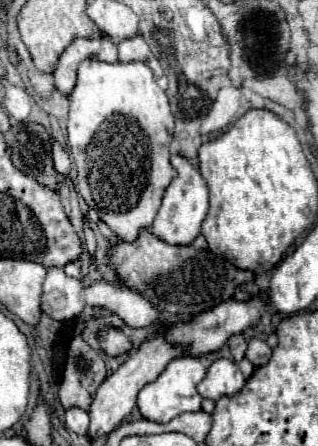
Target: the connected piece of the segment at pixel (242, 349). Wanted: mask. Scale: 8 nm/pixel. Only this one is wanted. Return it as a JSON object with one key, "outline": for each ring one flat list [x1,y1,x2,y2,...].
{"outline":[[234,334,230,340,228,340,228,346,230,346,230,352,232,352,232,358,236,360,236,362,240,362,242,358,244,358,244,354,246,354,246,340,244,340,244,336,242,334]]}

